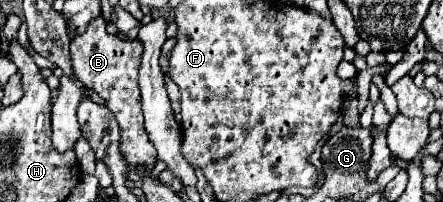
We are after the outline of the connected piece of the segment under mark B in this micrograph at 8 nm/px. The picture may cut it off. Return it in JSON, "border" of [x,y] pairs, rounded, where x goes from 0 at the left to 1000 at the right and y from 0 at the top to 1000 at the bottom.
{"border":[[[221,84],[208,104],[208,124],[199,124],[199,163],[172,183],[172,203],[158,213],[158,282],[167,371],[203,450],[217,450],[239,500],[239,530],[257,559],[275,649],[271,738],[293,817],[289,856],[307,856],[307,817],[334,817],[334,837],[343,837],[357,787],[348,718],[334,698],[334,668],[325,658],[325,579],[316,559],[316,441],[312,441],[312,342],[321,282],[316,203],[312,193],[275,203],[262,173],[244,173],[235,94]]]}

